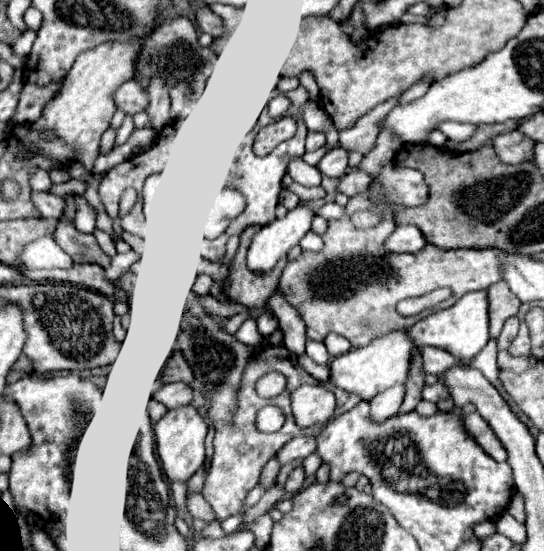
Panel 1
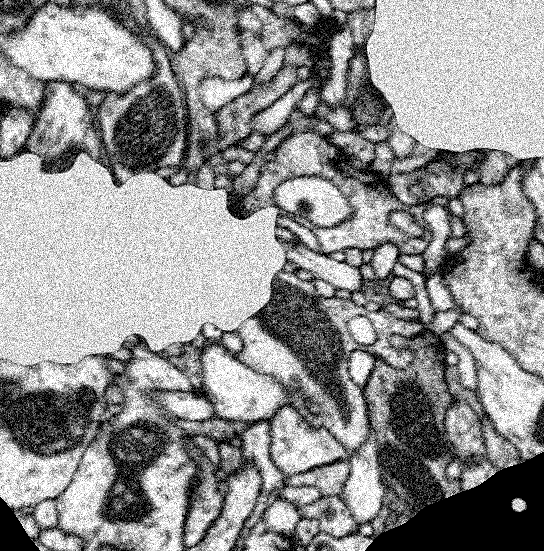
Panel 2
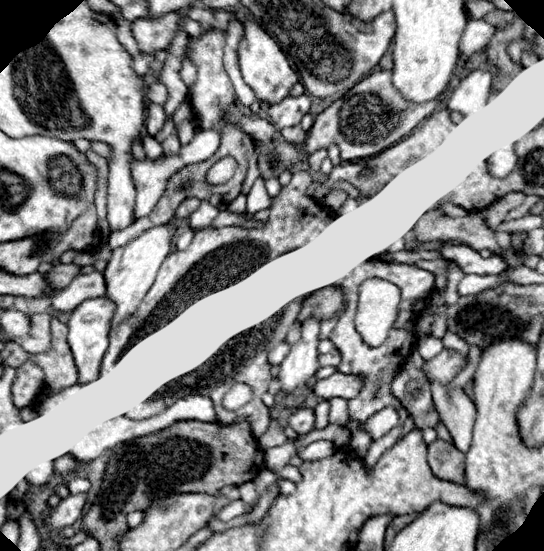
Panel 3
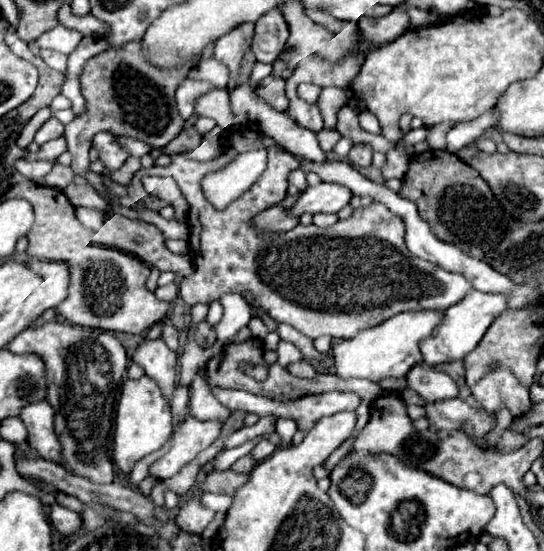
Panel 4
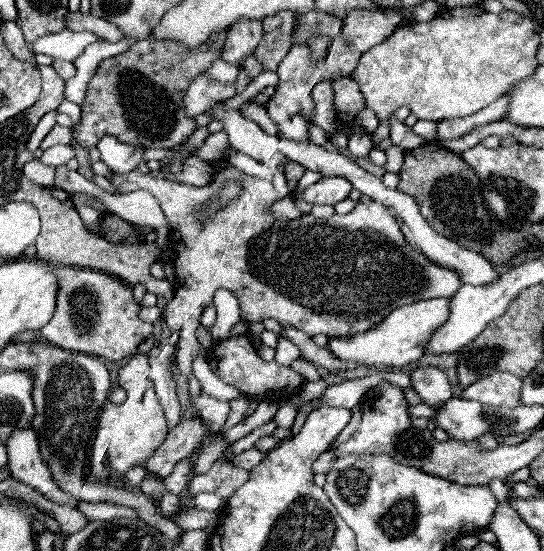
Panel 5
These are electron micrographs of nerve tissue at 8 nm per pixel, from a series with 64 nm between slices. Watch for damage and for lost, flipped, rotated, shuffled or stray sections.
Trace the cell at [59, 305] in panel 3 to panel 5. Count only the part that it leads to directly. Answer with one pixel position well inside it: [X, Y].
[433, 386]

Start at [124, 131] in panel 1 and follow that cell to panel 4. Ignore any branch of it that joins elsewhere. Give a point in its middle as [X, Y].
[187, 93]

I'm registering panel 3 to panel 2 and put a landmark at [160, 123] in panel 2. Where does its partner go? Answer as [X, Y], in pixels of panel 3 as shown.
[377, 127]

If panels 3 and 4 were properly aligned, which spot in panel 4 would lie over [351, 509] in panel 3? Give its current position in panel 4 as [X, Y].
[390, 58]

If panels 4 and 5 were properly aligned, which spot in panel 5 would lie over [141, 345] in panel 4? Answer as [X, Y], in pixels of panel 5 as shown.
[121, 368]

